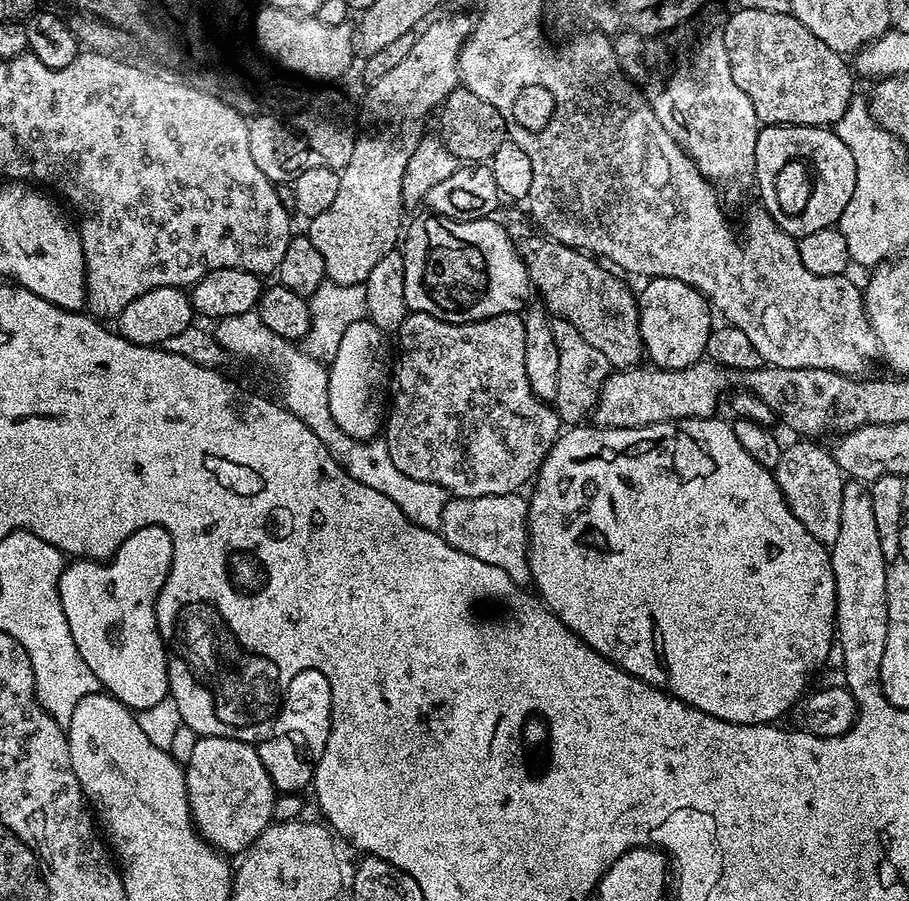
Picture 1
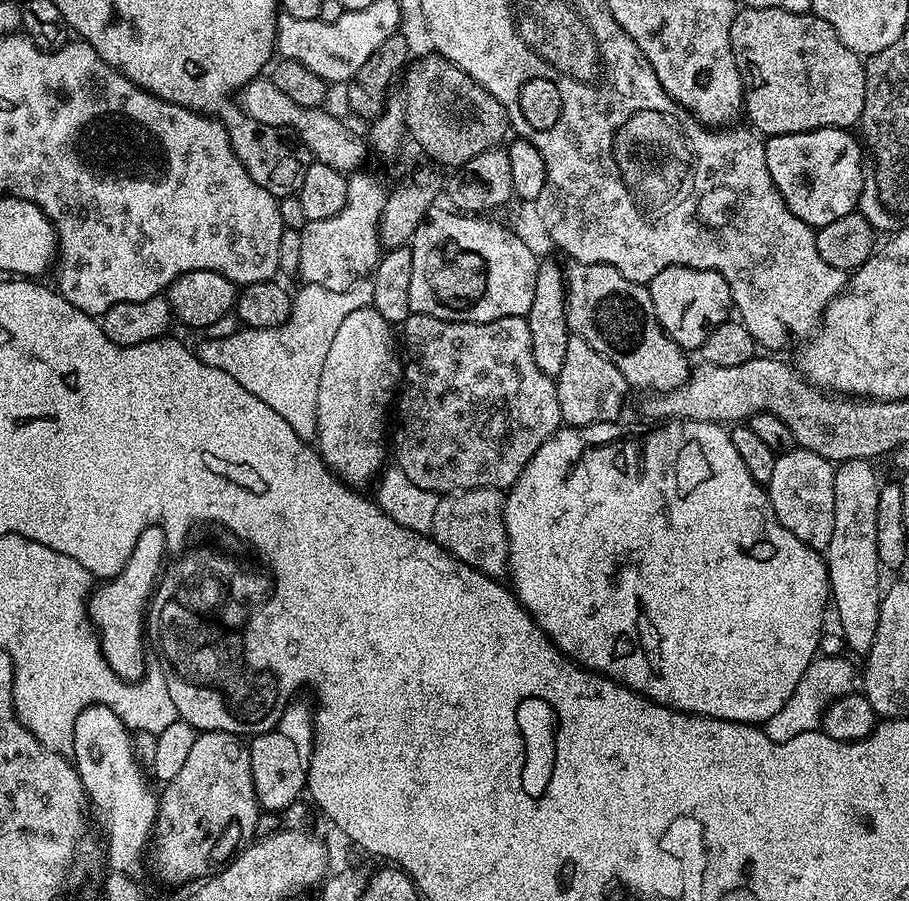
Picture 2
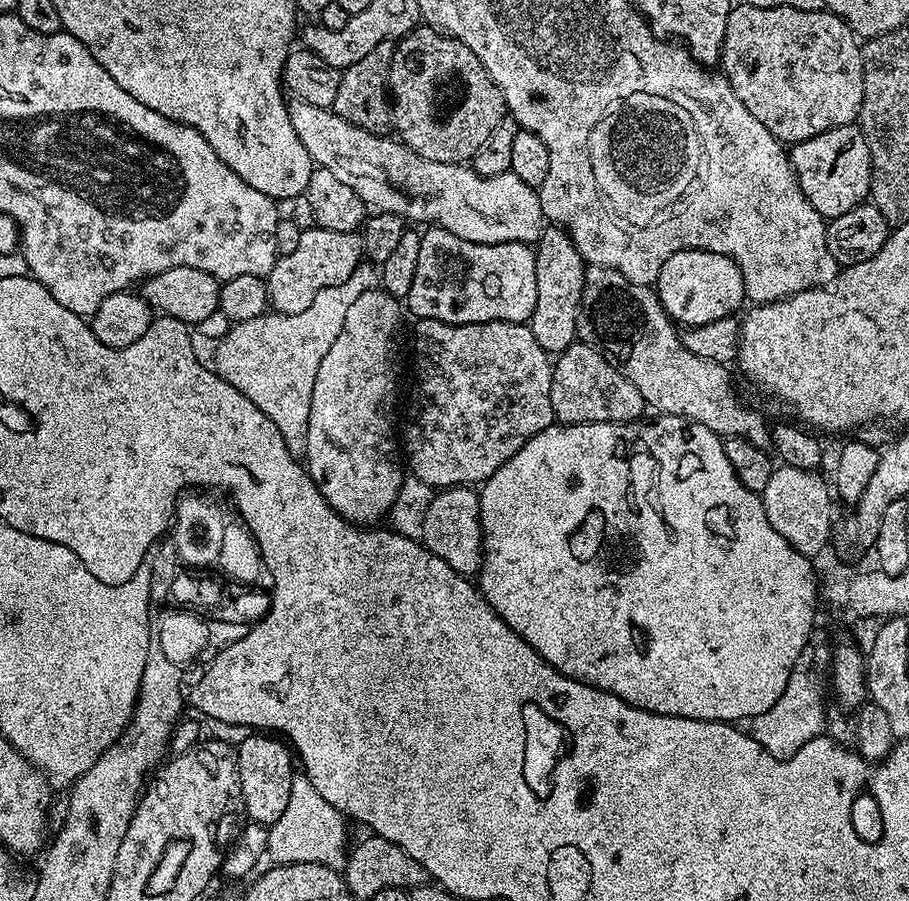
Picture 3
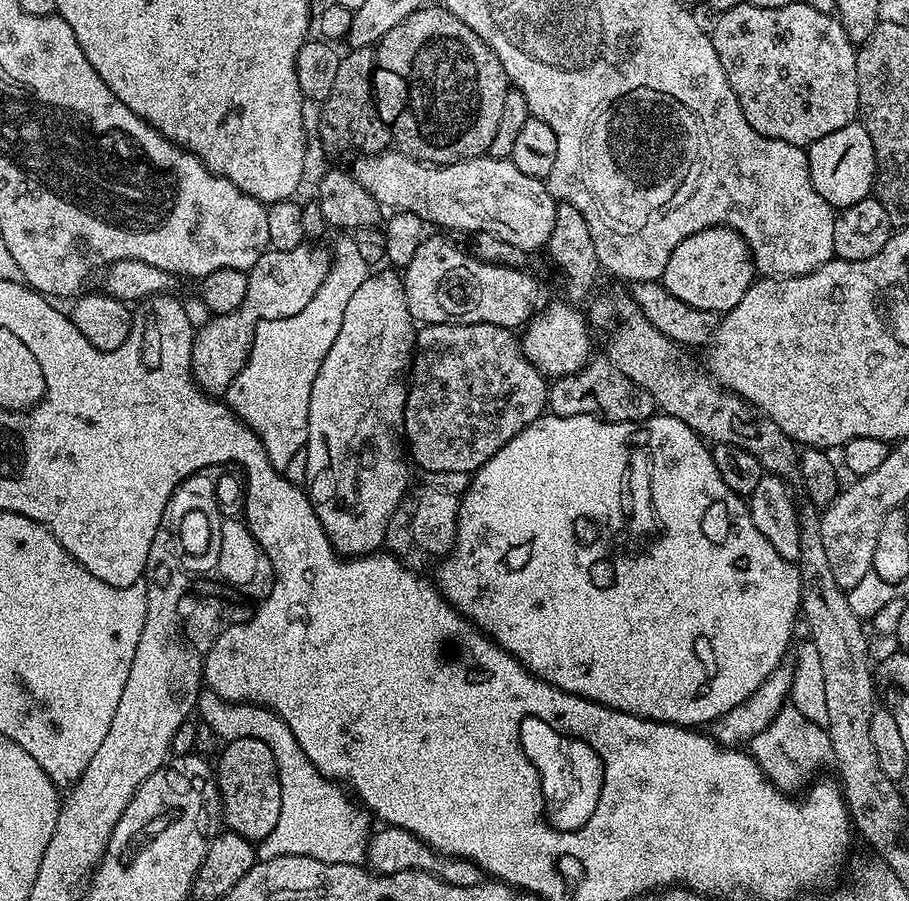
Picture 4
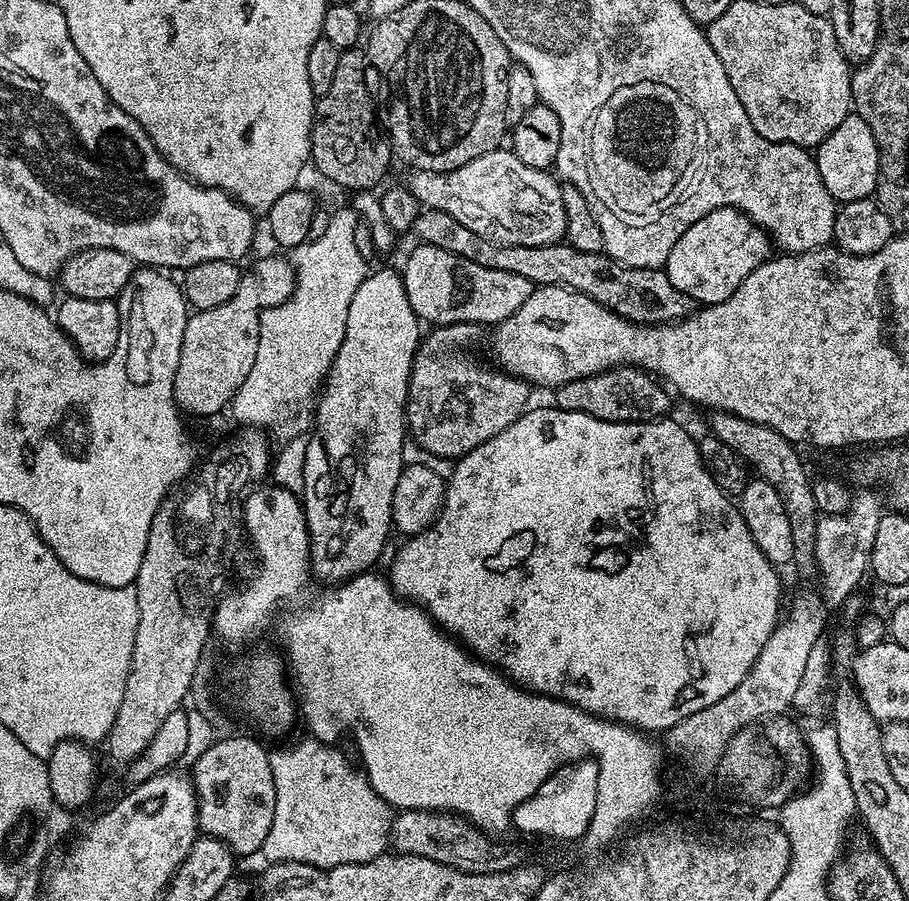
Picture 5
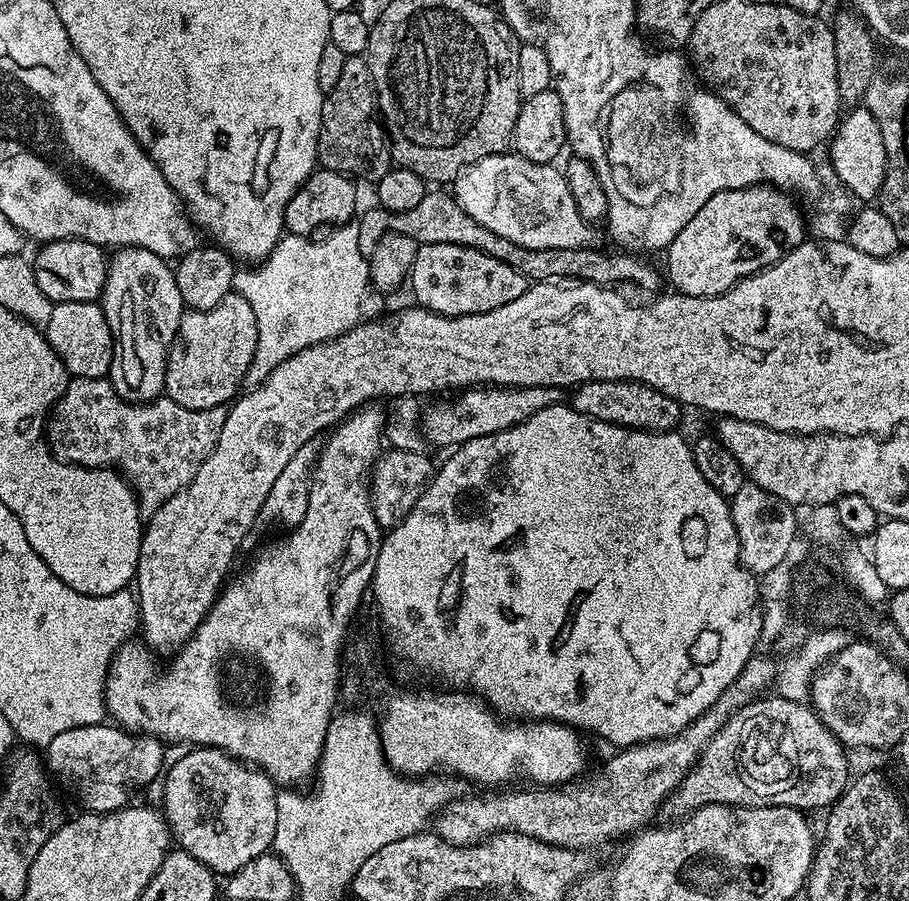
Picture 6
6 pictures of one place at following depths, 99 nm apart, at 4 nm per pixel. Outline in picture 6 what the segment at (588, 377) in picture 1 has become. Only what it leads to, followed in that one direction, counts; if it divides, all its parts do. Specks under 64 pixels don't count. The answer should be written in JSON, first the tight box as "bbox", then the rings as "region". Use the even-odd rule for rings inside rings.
{"bbox":[570,380,682,432],"region":[[[587,380],[572,394],[570,406],[578,414],[617,424],[620,428],[638,428],[641,432],[671,432],[677,427],[682,412],[677,400],[636,380]]]}

